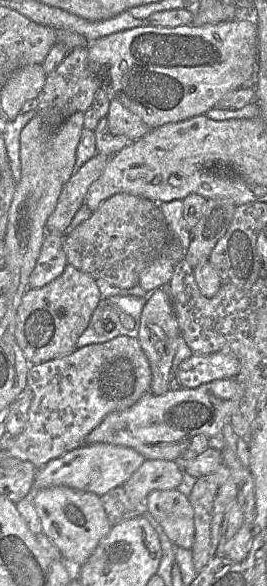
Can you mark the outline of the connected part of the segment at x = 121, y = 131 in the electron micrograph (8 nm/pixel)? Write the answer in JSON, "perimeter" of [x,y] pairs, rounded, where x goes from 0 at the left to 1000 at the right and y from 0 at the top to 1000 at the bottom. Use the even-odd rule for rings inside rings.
{"perimeter":[[[416,169],[397,200],[412,225],[427,230],[461,230],[487,242],[524,237],[566,222],[517,196],[479,188],[438,169]]]}

